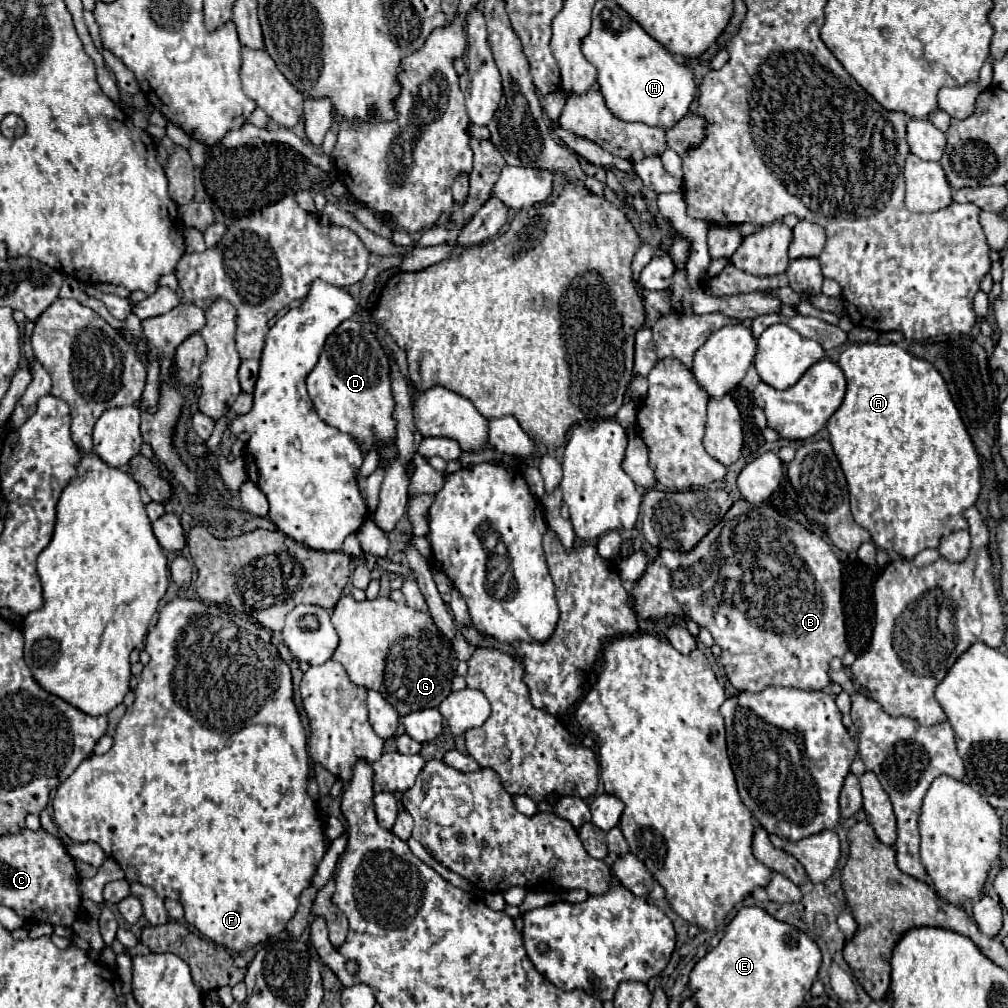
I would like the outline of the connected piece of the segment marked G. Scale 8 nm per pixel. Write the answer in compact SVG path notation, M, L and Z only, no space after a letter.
M343 595L331 615L331 621L339 635L339 647L333 653L333 659L339 661L349 679L365 689L379 691L399 715L407 715L409 711L421 711L429 707L439 707L439 703L451 693L451 681L457 669L457 657L449 639L437 629L429 613L415 611L407 607L403 601L395 603L389 597L377 597L373 601L355 601L351 595Z

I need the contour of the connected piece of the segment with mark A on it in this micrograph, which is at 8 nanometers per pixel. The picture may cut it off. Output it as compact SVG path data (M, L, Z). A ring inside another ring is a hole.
M857 343L857 345L849 345L841 357L839 357L839 367L845 373L847 379L847 393L843 397L841 407L831 415L827 429L829 429L829 441L833 445L833 451L837 453L837 459L841 463L841 469L845 473L847 485L849 485L849 497L851 497L851 513L853 519L871 533L871 539L877 547L885 549L887 553L905 557L907 561L911 561L919 551L927 549L927 547L937 547L939 539L943 535L949 535L953 531L959 529L967 529L967 521L961 517L961 513L965 509L969 509L979 495L981 489L981 477L979 477L979 457L975 453L973 441L959 417L959 411L947 391L947 385L943 381L943 377L939 375L939 371L927 363L925 359L917 359L911 353L907 353L905 349L901 349L895 343L879 345L877 343Z

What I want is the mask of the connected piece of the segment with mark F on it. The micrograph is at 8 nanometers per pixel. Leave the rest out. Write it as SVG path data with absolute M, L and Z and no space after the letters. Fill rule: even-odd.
M175 597L171 599L159 613L159 619L157 619L157 625L155 629L147 635L145 639L145 651L149 653L149 663L143 667L143 673L139 675L139 685L135 689L135 703L125 711L123 719L119 721L117 725L117 731L113 735L113 747L105 753L105 755L93 755L89 759L85 759L75 771L73 775L59 785L57 793L55 793L55 799L53 799L53 819L57 823L57 827L73 841L77 843L85 843L85 841L93 841L97 845L101 845L101 849L107 853L107 857L111 857L115 863L119 863L119 867L125 871L125 879L127 881L139 881L147 887L151 887L161 899L169 897L169 899L177 899L183 909L185 909L185 921L193 927L199 929L199 933L203 933L207 939L215 941L217 945L223 945L227 949L233 949L237 953L265 941L267 937L271 935L277 935L279 931L285 929L285 925L289 923L289 919L295 915L295 909L299 905L299 895L301 891L311 883L311 877L315 875L315 869L317 869L317 863L323 859L327 847L329 847L329 841L325 839L323 835L323 823L321 819L317 817L317 809L315 809L315 801L307 795L307 775L309 775L309 755L307 755L307 737L305 737L305 729L303 729L303 723L301 723L301 715L297 711L297 705L293 701L293 679L291 679L291 671L289 671L289 665L279 657L279 651L277 647L271 643L271 631L249 621L249 619L243 619L239 615L233 615L233 613L227 613L223 611L219 605L209 605L207 601L197 601L197 599L181 599L181 597Z

